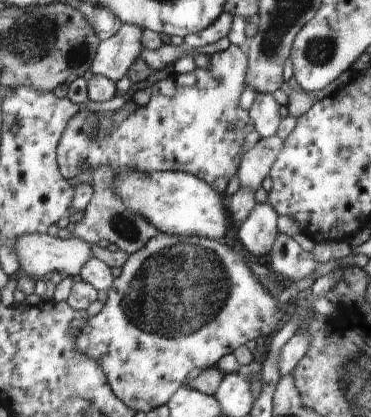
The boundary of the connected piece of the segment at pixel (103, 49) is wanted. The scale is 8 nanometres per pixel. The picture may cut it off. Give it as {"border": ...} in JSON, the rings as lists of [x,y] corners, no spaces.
{"border":[[[122,24],[116,35],[98,44],[93,73],[120,81],[144,51],[143,34],[137,25]]]}

